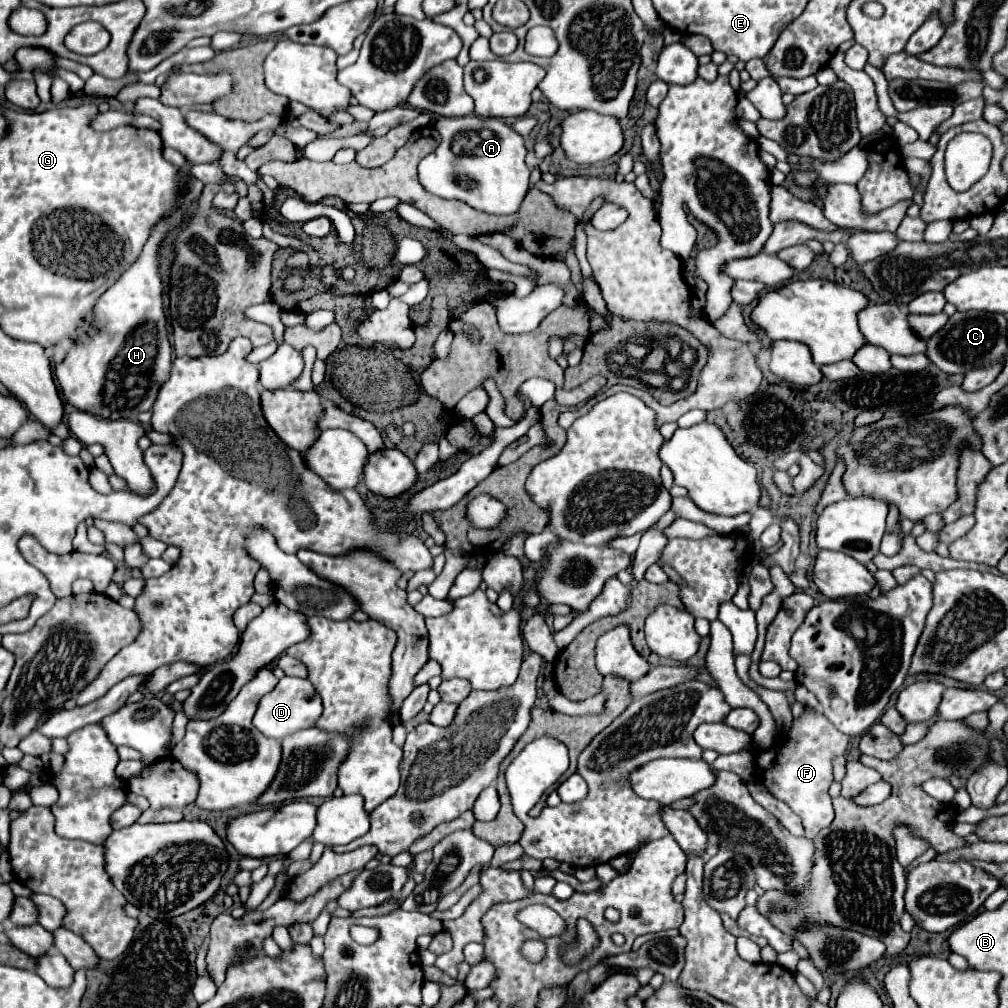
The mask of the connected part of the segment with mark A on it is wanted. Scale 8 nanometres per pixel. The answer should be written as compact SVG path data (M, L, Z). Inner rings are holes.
M464 116L464 118L440 118L436 120L436 130L442 136L440 146L428 154L418 164L418 180L420 184L436 196L442 198L456 198L472 208L486 212L486 214L514 214L524 200L526 190L530 188L530 168L526 166L526 146L524 138L516 134L508 124L498 118L480 118L480 116ZM460 178L470 178L470 184L460 184Z

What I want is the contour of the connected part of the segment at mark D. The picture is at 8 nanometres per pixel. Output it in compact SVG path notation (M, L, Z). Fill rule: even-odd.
M284 676L278 682L278 686L260 700L258 710L254 714L254 726L264 736L274 738L274 740L282 740L284 736L290 736L290 734L294 734L298 730L312 728L316 724L316 720L320 718L320 714L322 714L322 700L316 694L316 690L310 684L310 680Z

